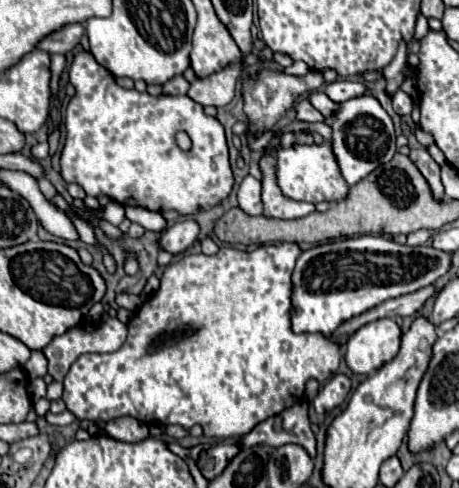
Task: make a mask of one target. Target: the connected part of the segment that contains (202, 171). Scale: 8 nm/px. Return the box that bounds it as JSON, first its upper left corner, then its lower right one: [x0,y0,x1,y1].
[60,51,232,215]

